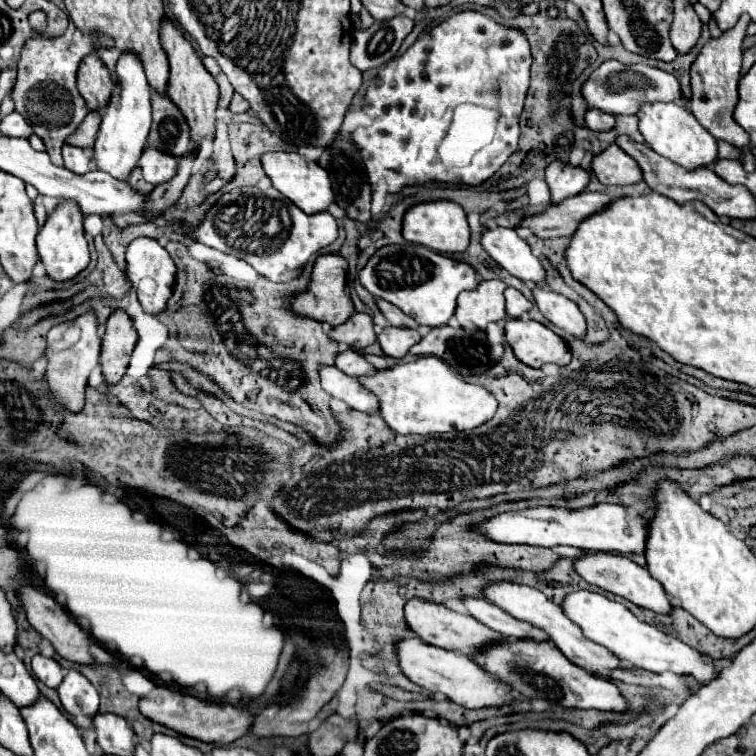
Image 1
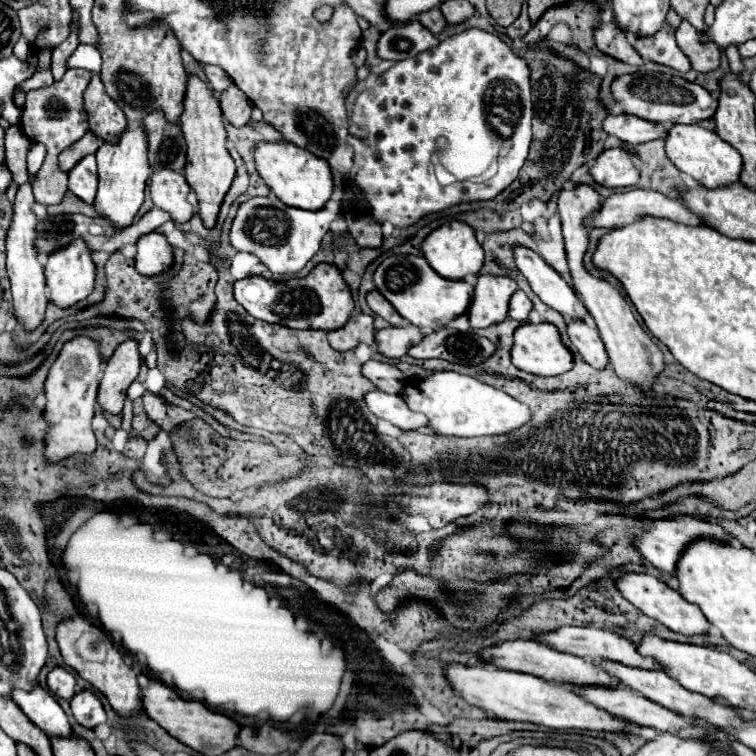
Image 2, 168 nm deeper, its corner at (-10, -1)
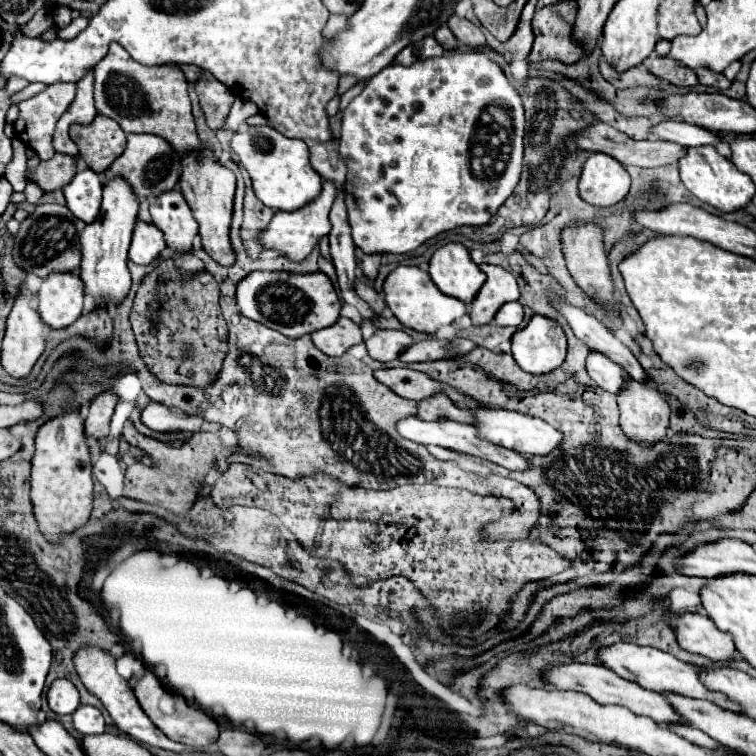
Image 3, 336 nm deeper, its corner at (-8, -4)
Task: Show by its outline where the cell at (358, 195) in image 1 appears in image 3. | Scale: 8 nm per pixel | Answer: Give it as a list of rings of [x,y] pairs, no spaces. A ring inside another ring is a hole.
[[[359,247],[355,249],[355,259],[357,259],[357,267],[361,267],[361,271],[369,277],[369,281],[373,281],[377,277],[377,269],[381,265],[381,255],[377,253],[365,253]]]

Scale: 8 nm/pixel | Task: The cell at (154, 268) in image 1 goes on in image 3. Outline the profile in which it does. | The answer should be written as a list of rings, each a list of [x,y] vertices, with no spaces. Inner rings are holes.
[[[137,221],[133,231],[133,241],[129,247],[129,259],[137,265],[149,265],[153,263],[161,251],[165,249],[165,237],[161,235],[161,229],[157,229],[151,223]]]

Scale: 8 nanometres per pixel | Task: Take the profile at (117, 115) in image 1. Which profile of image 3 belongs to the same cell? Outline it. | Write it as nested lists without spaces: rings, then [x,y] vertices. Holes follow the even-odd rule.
[[[113,177],[109,179],[109,183],[103,185],[103,203],[101,203],[101,211],[97,219],[91,225],[87,225],[85,231],[81,233],[81,253],[83,253],[81,279],[85,283],[85,291],[95,297],[97,305],[105,305],[107,301],[113,301],[119,305],[121,303],[119,299],[125,297],[131,289],[131,275],[127,269],[127,249],[131,243],[133,227],[137,223],[137,211],[139,211],[139,199],[133,193],[133,187],[129,187],[129,183],[123,177]]]

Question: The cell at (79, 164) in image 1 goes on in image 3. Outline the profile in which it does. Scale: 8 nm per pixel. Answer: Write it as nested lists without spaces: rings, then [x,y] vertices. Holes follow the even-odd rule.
[[[81,167],[77,175],[63,187],[67,207],[83,219],[85,223],[93,223],[101,209],[101,177],[89,167]]]

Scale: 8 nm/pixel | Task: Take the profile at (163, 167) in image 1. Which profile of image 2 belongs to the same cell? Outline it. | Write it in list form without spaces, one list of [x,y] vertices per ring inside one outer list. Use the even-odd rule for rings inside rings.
[[[159,170],[153,172],[151,176],[151,200],[157,208],[169,212],[173,222],[189,222],[191,216],[195,214],[193,206],[189,204],[187,196],[191,192],[183,172],[173,172],[173,170]]]

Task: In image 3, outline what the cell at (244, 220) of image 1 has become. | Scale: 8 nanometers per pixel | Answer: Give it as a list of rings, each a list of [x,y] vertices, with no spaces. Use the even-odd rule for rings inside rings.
[[[325,181],[321,195],[319,195],[313,203],[301,207],[301,211],[291,211],[291,213],[287,213],[287,211],[277,211],[277,213],[273,213],[273,219],[269,221],[269,225],[267,225],[265,229],[257,231],[257,241],[259,241],[259,245],[261,245],[263,249],[281,251],[283,257],[287,257],[289,261],[301,263],[301,261],[313,251],[313,247],[319,243],[319,239],[325,237],[325,235],[331,231],[329,211],[331,211],[331,205],[333,205],[335,195],[337,195],[337,189],[335,189],[329,181]]]

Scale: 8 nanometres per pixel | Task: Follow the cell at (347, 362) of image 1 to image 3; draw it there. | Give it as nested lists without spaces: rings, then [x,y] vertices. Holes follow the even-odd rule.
[[[379,369],[373,373],[373,377],[377,381],[381,381],[383,385],[387,385],[393,393],[397,393],[403,399],[411,399],[411,401],[421,401],[437,391],[447,391],[447,395],[453,399],[453,403],[457,399],[461,399],[461,393],[455,389],[447,389],[443,383],[431,379],[425,373],[419,371],[411,371],[411,369]]]

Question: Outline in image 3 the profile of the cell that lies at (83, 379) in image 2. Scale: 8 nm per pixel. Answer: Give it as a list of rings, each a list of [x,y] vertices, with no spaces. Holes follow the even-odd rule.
[[[69,407],[63,415],[53,417],[39,427],[31,469],[31,501],[39,529],[49,541],[55,541],[57,533],[71,533],[87,523],[93,501],[91,465],[83,417],[77,407]]]

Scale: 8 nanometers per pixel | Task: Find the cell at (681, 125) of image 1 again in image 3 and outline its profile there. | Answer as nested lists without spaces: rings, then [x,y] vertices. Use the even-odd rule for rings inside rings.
[[[711,145],[689,147],[685,157],[679,159],[679,173],[681,173],[681,181],[695,197],[721,211],[743,209],[755,195],[755,185],[751,177],[743,171],[737,171],[737,167],[727,157],[719,155]]]

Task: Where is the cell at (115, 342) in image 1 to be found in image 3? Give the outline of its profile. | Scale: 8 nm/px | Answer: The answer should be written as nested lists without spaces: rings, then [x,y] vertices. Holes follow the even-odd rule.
[[[107,389],[91,401],[89,413],[87,413],[87,419],[85,419],[87,435],[93,435],[95,439],[109,435],[109,421],[111,421],[111,415],[115,411],[117,399],[119,397]]]

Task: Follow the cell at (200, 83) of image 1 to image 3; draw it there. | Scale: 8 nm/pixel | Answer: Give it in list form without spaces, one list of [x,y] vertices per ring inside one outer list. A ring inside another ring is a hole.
[[[201,147],[199,153],[185,153],[181,157],[181,191],[193,211],[193,217],[199,223],[199,235],[203,249],[221,265],[233,265],[235,255],[229,245],[229,225],[233,211],[233,195],[235,195],[235,173],[221,165],[211,149]]]

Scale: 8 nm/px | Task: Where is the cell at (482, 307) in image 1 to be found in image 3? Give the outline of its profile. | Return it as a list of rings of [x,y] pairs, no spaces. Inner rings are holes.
[[[481,263],[481,271],[487,275],[487,281],[483,283],[481,291],[475,295],[475,299],[469,305],[471,307],[469,317],[475,327],[491,323],[501,305],[519,299],[517,281],[507,269],[499,265]]]

